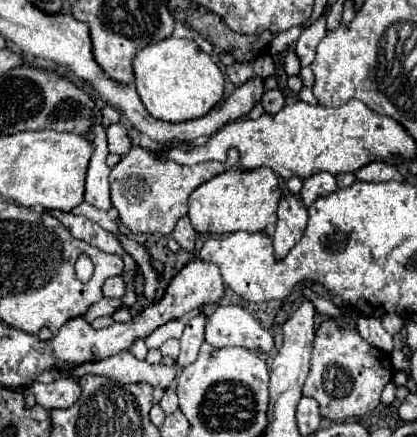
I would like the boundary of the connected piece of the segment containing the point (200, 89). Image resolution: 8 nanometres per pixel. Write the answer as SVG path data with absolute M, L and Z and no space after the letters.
M164 38L134 56L134 86L146 110L164 122L186 122L206 116L224 97L224 76L212 58L186 38Z

